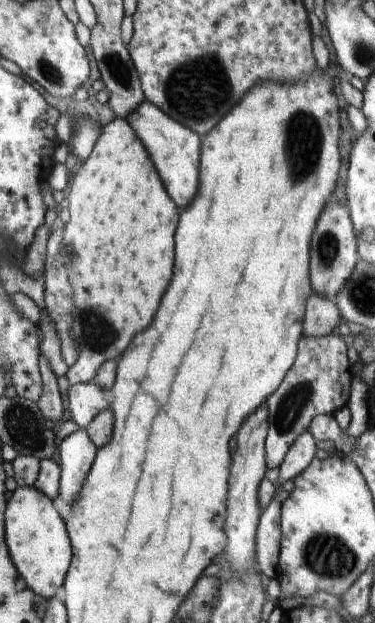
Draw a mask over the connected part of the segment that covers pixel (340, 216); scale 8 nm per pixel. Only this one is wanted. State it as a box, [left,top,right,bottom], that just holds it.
[310,198,358,302]

